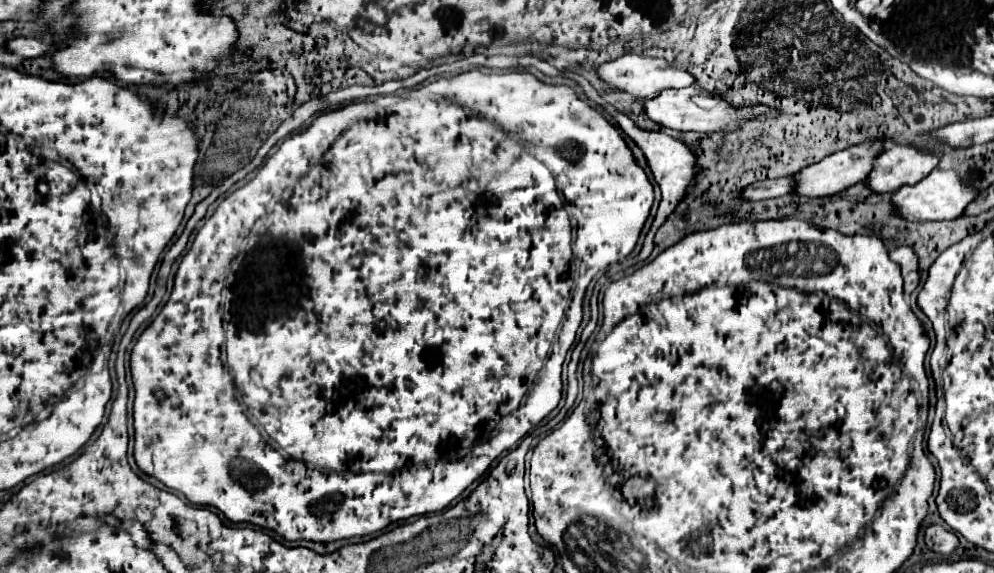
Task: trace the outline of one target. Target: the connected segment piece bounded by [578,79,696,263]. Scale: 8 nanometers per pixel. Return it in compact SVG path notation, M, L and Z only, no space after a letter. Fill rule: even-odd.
M578 81L578 85L582 87L582 91L586 93L586 97L590 99L590 101L594 101L594 103L598 103L602 109L606 109L614 119L616 119L616 123L618 123L618 127L642 149L642 153L644 153L644 157L646 157L646 163L648 163L648 167L652 169L652 173L654 173L654 179L656 179L656 183L658 183L658 187L660 187L660 193L662 193L662 201L660 201L660 207L658 207L658 213L656 213L656 217L654 217L654 221L652 221L652 227L650 227L650 231L648 231L648 235L646 235L646 239L644 239L644 245L642 245L642 251L636 255L636 257L632 257L632 261L634 263L642 263L642 261L646 261L646 257L652 253L652 247L654 247L654 243L652 243L652 237L654 237L654 231L664 223L664 219L676 209L676 205L680 203L680 199L686 195L686 189L688 189L688 185L692 185L694 183L694 175L696 175L696 157L694 157L694 153L688 149L688 145L684 145L682 141L678 141L678 139L672 139L672 137L668 137L668 135L664 135L664 133L658 133L658 131L646 131L646 129L640 129L640 127L636 127L626 115L622 115L620 111L616 111L612 105L608 105L594 89L592 89L592 85L588 83L588 81Z

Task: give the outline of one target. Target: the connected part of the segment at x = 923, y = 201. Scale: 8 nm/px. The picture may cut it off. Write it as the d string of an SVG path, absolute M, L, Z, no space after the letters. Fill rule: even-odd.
M932 171L930 177L918 181L916 185L902 185L892 193L894 213L906 221L948 221L964 213L966 205L976 199L976 189L960 183L958 173L954 171Z

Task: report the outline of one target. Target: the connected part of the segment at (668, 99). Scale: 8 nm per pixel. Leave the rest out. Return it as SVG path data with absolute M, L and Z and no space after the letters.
M684 87L684 89L664 89L660 95L648 99L642 103L644 113L658 125L678 129L678 131L698 131L698 133L710 133L710 131L722 131L728 125L734 127L746 119L752 117L764 117L764 115L776 115L774 109L768 107L752 107L752 109L734 109L730 103L722 101L716 93L708 93L698 87Z

